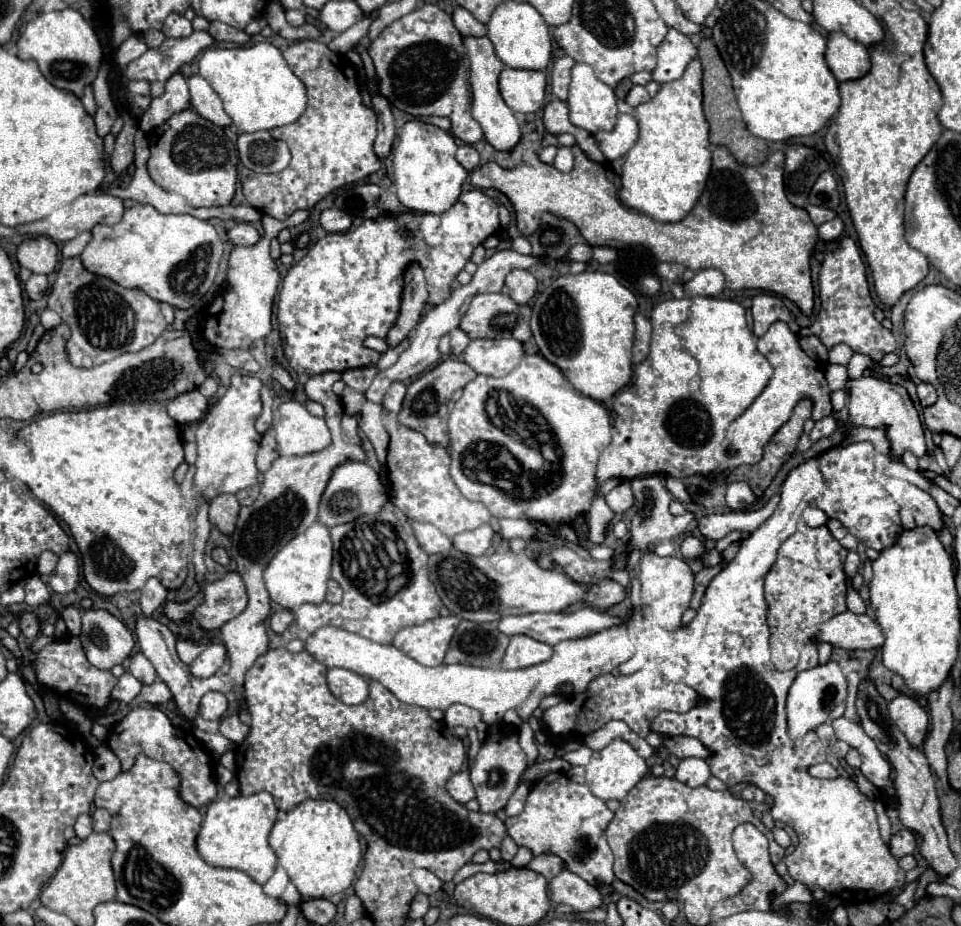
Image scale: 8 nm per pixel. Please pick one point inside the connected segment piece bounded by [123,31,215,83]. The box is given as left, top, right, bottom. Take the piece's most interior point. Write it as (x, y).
(159, 64)

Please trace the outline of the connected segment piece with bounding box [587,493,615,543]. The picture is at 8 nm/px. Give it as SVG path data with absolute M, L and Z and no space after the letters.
M601 493L595 497L593 505L591 505L591 511L589 511L589 541L591 543L603 543L605 539L605 533L611 525L611 519L615 513L603 513L603 509L607 511L605 507L605 501L601 497Z

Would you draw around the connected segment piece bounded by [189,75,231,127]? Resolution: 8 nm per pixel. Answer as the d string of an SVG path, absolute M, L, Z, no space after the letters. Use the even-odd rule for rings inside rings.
M193 75L189 77L189 91L191 91L191 107L211 123L219 127L229 127L231 119L223 109L223 103L219 95L211 89L211 85L201 77Z

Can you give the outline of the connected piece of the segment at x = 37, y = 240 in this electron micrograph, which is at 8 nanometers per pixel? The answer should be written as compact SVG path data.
M29 237L17 249L17 261L33 273L49 275L58 263L59 247L49 237Z

